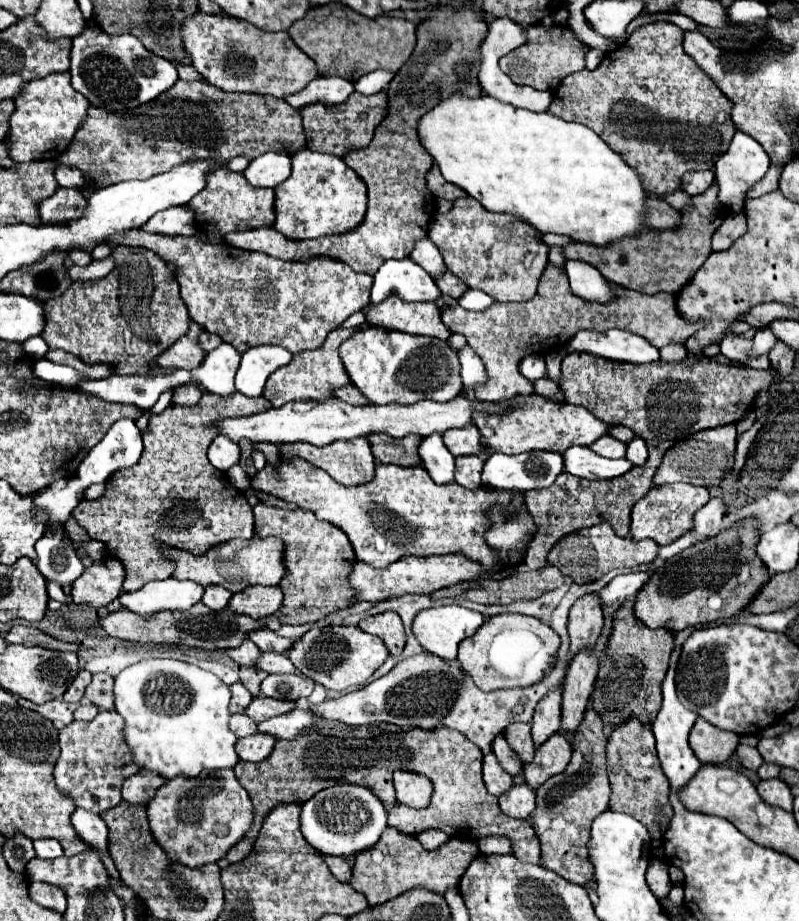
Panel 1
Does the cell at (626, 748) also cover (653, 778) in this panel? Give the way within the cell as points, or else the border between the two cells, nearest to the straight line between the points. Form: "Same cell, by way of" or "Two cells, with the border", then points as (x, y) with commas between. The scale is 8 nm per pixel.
Same cell, by way of (626, 757), (639, 771), (655, 775)

